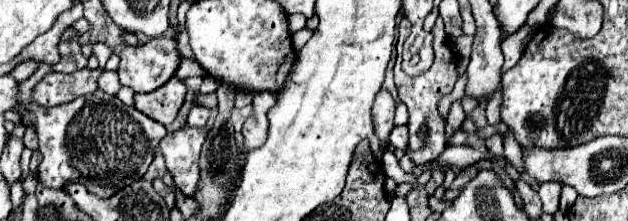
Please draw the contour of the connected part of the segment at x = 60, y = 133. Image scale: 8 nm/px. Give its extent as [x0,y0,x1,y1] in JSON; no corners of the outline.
[17,27,167,197]

